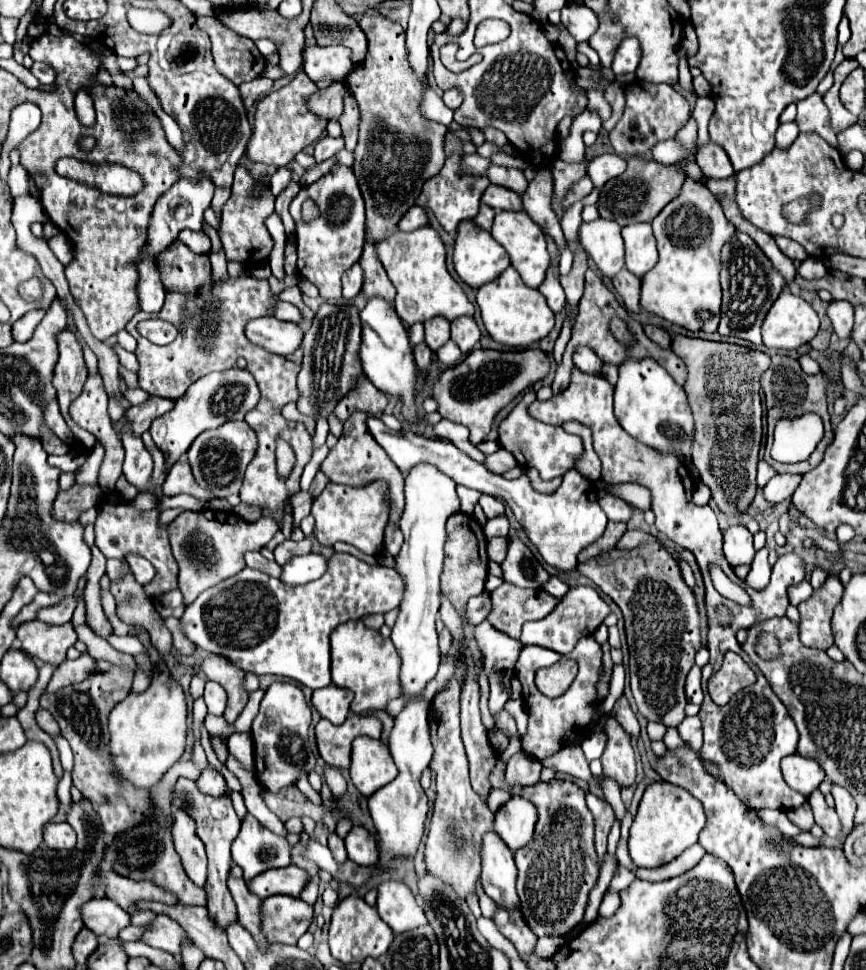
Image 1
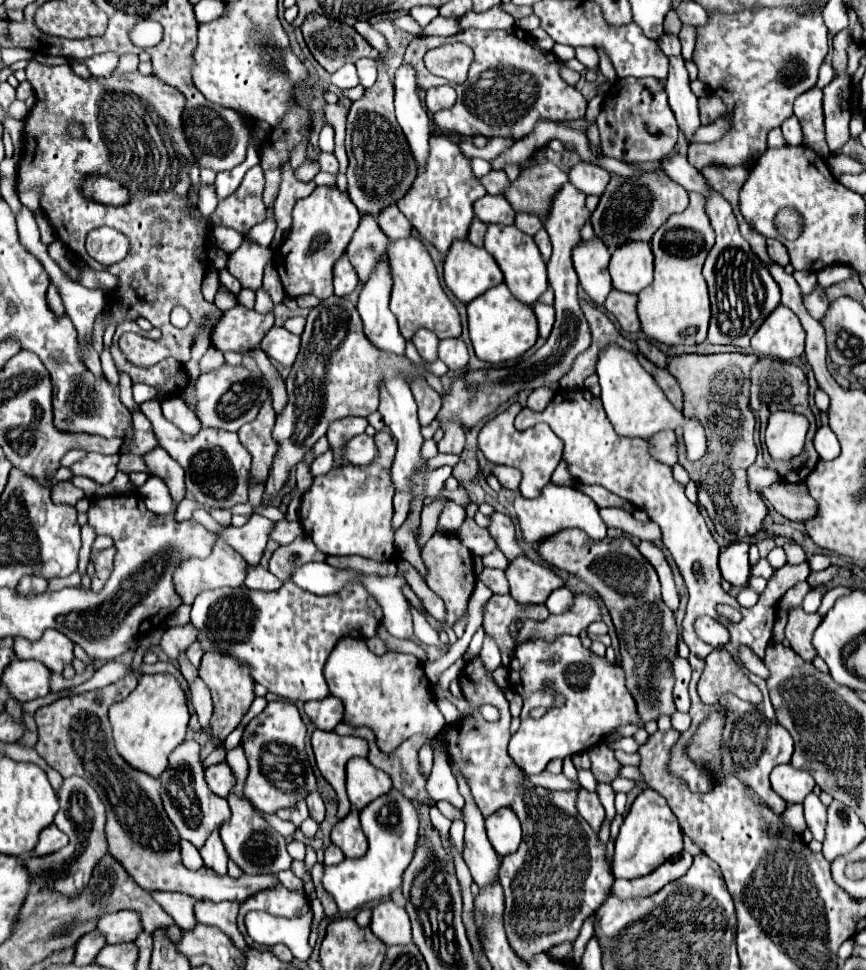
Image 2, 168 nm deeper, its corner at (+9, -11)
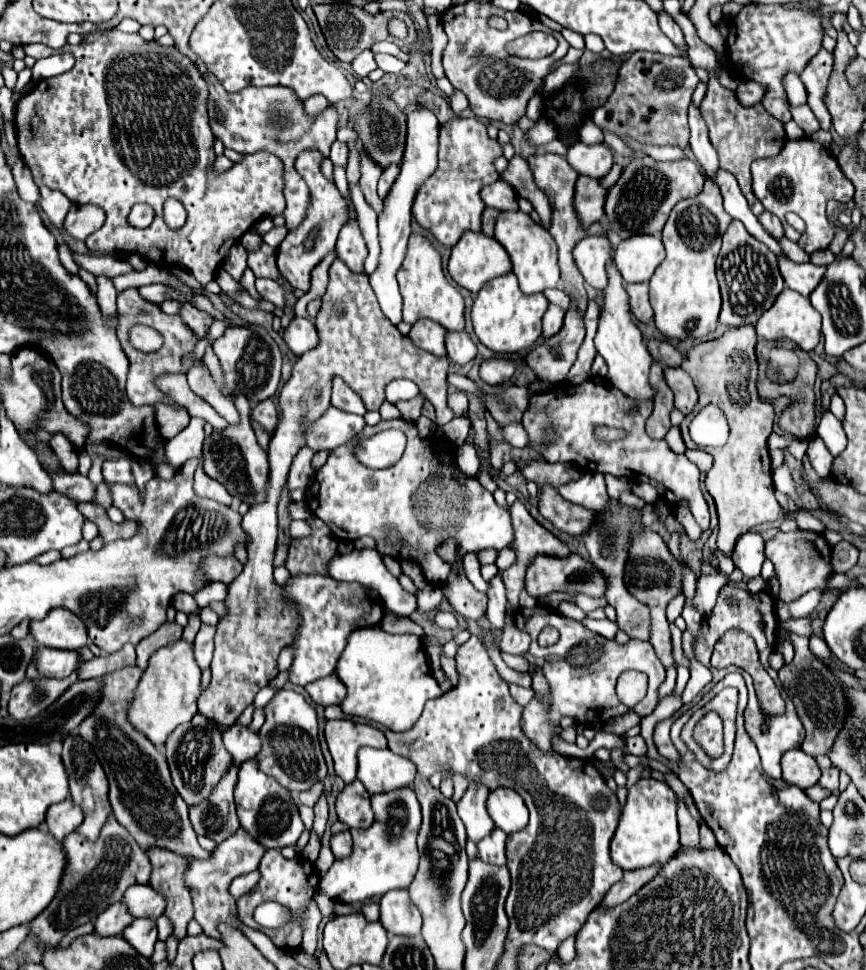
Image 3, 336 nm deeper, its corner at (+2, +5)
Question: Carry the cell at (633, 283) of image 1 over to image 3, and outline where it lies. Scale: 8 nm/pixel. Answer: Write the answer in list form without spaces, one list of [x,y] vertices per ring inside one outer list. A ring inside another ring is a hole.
[[[625,284],[625,290],[629,294],[629,304],[631,304],[631,312],[635,314],[635,318],[645,324],[651,322],[653,310],[649,306],[649,286],[647,284]]]

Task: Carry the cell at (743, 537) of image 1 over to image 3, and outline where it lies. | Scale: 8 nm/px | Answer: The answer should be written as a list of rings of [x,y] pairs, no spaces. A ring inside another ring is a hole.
[[[747,532],[737,540],[733,550],[733,562],[745,574],[745,578],[753,578],[761,574],[761,564],[765,560],[763,550],[765,550],[765,542],[757,532]]]

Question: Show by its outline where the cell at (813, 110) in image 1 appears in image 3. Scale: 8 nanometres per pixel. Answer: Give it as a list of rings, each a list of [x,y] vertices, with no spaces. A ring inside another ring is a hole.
[[[821,48],[821,52],[807,64],[807,68],[801,72],[801,80],[807,90],[807,104],[821,122],[821,130],[831,128],[831,114],[825,106],[825,94],[827,94],[827,80],[833,68],[833,54]]]

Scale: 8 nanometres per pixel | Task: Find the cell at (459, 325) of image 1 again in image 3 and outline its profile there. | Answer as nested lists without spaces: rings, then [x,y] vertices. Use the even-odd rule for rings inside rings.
[[[461,330],[461,332],[447,332],[445,344],[447,344],[447,356],[455,364],[467,364],[477,354],[477,346],[473,344],[471,336],[465,330]]]

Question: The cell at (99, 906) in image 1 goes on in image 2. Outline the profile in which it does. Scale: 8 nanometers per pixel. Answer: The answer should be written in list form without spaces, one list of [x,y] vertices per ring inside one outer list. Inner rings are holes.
[[[120,910],[108,916],[102,916],[98,922],[100,932],[104,932],[108,944],[118,944],[118,942],[134,942],[142,928],[140,914],[132,910]]]

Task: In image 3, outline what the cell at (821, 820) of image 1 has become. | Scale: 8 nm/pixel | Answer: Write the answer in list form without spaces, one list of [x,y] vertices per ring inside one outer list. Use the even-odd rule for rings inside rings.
[[[835,766],[831,770],[825,770],[817,784],[821,788],[827,788],[831,794],[839,794],[839,770]]]

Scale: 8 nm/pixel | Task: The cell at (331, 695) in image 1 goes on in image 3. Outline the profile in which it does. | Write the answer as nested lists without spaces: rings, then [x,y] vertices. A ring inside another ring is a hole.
[[[335,674],[325,676],[323,680],[315,680],[315,682],[307,684],[305,690],[309,692],[311,700],[315,704],[321,704],[321,706],[341,704],[345,700],[345,686],[341,684],[341,680]]]

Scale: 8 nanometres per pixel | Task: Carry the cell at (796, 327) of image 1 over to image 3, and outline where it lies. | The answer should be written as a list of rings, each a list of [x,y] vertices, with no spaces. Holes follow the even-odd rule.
[[[785,288],[775,304],[759,318],[757,322],[757,336],[759,338],[765,338],[765,340],[779,340],[779,338],[789,338],[793,340],[799,348],[803,348],[805,352],[813,350],[817,344],[819,344],[819,338],[821,338],[821,316],[819,312],[811,306],[809,298],[805,296],[799,296],[799,292],[795,290],[789,290]]]

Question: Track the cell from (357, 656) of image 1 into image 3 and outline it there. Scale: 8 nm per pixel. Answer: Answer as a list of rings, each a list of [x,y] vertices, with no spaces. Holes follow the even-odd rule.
[[[379,626],[351,632],[335,674],[347,686],[347,698],[341,702],[343,712],[347,716],[369,718],[393,732],[407,732],[419,720],[425,702],[443,694],[431,674],[425,646],[419,636],[393,636],[383,632]]]

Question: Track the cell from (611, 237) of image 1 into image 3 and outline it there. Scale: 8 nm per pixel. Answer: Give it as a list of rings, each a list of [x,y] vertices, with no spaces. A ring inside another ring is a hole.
[[[585,236],[575,246],[573,258],[585,282],[597,290],[607,286],[607,264],[613,260],[613,246],[607,236]]]

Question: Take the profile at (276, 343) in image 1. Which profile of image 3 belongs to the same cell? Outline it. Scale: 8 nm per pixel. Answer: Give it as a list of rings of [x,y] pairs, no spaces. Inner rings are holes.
[[[295,316],[295,318],[289,322],[289,326],[283,328],[281,336],[283,336],[285,344],[291,348],[291,352],[293,352],[295,356],[301,356],[303,352],[315,348],[317,342],[319,342],[317,330],[315,330],[313,322],[307,320],[307,318],[299,318],[299,316]]]

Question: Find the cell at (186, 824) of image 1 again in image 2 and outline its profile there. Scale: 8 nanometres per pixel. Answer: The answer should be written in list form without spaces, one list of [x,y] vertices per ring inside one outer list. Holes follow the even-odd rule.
[[[182,840],[182,860],[184,860],[184,866],[190,868],[190,870],[198,870],[204,866],[198,850],[194,844],[188,844],[188,840]]]

